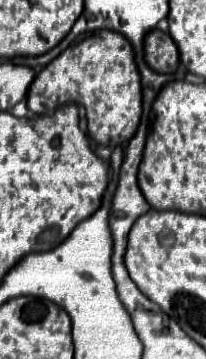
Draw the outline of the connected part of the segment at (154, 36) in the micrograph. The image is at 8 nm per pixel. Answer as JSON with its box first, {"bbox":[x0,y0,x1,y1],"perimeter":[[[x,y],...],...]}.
{"bbox":[146,30,180,74],"perimeter":[[[152,30],[146,36],[146,62],[152,70],[162,74],[172,74],[178,70],[180,54],[170,34]]]}

